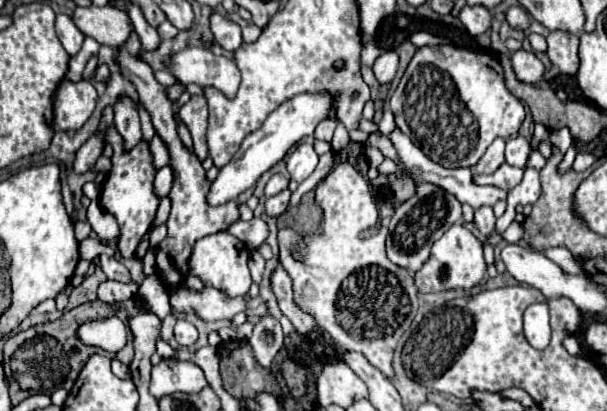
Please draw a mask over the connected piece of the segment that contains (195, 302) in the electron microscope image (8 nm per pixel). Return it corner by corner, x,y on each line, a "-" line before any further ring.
205,288
201,292
177,290
171,296
171,306
181,312
197,314
201,320
229,320
235,314
247,310
249,294
245,298
229,298
215,288

